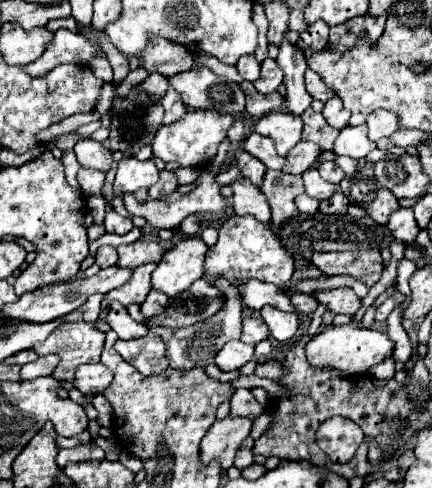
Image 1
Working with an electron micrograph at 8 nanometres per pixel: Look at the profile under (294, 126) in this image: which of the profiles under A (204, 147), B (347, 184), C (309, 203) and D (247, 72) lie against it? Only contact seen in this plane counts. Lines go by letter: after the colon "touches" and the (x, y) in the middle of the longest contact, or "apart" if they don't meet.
A: apart
B: apart
C: apart
D: apart

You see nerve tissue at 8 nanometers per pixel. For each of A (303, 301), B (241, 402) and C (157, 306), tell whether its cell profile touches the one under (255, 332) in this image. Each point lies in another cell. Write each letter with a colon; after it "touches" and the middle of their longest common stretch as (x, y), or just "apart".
A: apart
B: apart
C: apart

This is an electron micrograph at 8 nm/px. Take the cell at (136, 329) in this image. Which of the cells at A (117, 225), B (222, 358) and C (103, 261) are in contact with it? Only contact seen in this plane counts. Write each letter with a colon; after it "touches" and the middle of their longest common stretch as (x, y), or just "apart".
A: apart
B: apart
C: apart

